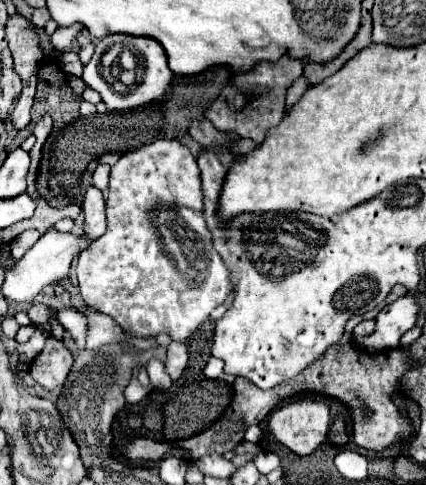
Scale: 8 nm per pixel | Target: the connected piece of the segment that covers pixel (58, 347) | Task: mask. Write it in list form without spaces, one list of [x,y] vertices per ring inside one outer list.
[[[49,335],[43,351],[33,359],[29,373],[43,389],[53,391],[55,387],[61,387],[65,383],[71,363],[73,357],[69,349],[63,345],[63,341]]]

